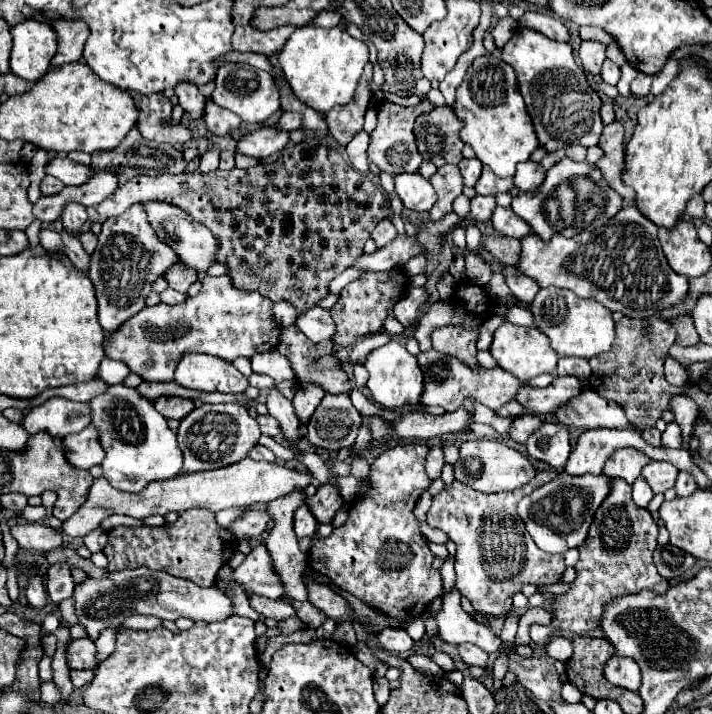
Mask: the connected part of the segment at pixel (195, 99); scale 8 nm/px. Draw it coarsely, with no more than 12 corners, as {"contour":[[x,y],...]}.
{"contour":[[179,82],[175,94],[193,118],[203,116],[205,96],[193,82]]}

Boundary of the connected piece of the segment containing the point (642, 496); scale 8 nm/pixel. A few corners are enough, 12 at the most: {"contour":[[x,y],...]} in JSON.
{"contour":[[643,478],[633,484],[633,502],[647,508],[653,490],[647,488]]}

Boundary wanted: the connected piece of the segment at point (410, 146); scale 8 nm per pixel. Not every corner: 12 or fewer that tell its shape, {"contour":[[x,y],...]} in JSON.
{"contour":[[383,102],[369,160],[391,176],[417,172],[415,118],[435,110]]}

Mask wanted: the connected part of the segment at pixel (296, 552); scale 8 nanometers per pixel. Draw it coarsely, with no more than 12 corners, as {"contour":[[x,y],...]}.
{"contour":[[301,490],[267,504],[275,518],[265,540],[285,596],[307,600],[297,576],[307,570],[291,514],[305,502]]}

